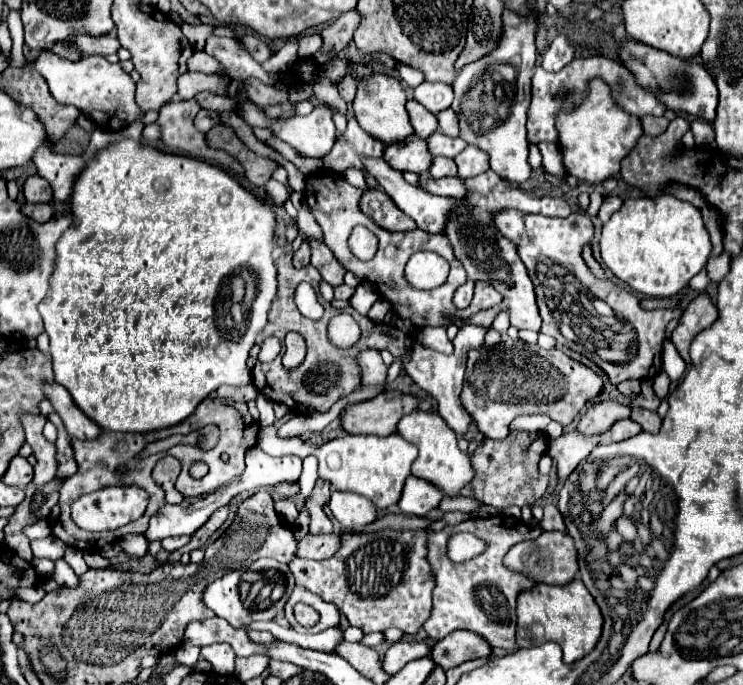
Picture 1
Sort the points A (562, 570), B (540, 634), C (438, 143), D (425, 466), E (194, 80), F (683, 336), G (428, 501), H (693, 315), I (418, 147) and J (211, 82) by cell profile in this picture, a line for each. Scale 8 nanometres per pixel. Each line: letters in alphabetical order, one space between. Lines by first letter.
A
B
C
D
E J
F H
G
I

